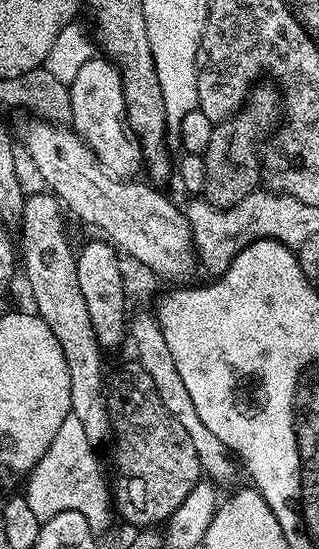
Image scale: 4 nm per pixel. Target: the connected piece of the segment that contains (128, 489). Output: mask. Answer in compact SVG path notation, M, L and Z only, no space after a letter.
M139 365L133 367L124 367L121 371L111 372L110 378L106 383L106 394L108 397L108 412L110 413L110 421L112 422L111 438L116 438L116 487L114 483L114 507L120 510L120 515L128 523L133 523L133 528L148 529L153 525L160 525L167 521L175 510L182 505L182 501L186 500L190 491L194 489L197 482L202 479L200 470L200 462L198 461L198 453L194 453L194 441L190 441L190 433L186 433L186 429L182 429L182 425L178 425L178 421L172 416L172 411L166 409L166 405L162 401L162 397L158 393L158 389L154 385L154 381L150 377L150 373L146 373L146 369Z

